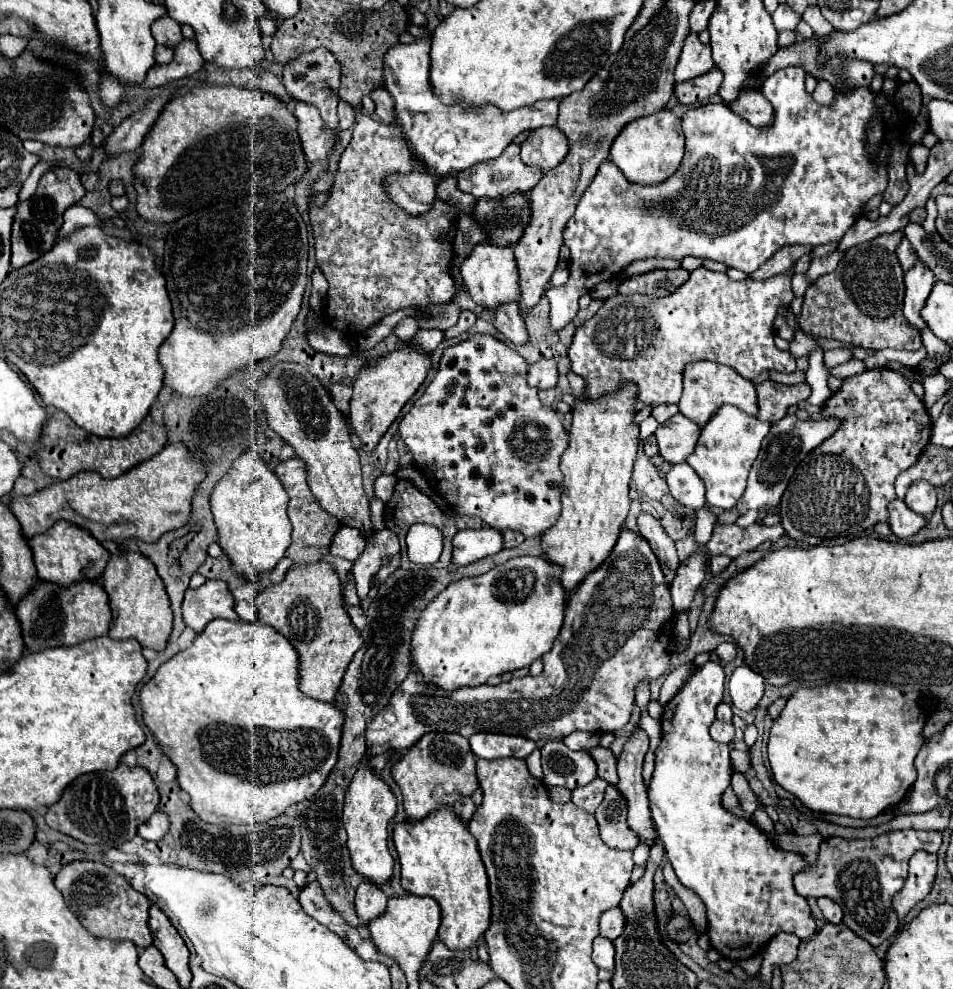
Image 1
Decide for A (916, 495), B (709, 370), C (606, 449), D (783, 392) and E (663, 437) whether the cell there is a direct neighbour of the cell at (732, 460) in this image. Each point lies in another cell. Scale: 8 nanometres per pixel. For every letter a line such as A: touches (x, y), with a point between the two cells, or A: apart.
A: apart
B: touches (729, 404)
C: apart
D: touches (762, 420)
E: touches (695, 445)

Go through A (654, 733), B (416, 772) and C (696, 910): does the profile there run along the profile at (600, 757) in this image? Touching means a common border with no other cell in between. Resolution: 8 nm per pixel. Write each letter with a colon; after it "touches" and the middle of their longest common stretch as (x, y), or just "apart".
A: apart
B: apart
C: apart

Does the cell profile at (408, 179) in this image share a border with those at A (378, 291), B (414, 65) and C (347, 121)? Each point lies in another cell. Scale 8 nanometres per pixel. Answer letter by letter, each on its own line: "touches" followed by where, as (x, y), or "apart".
A: touches (393, 201)
B: touches (432, 174)
C: apart

